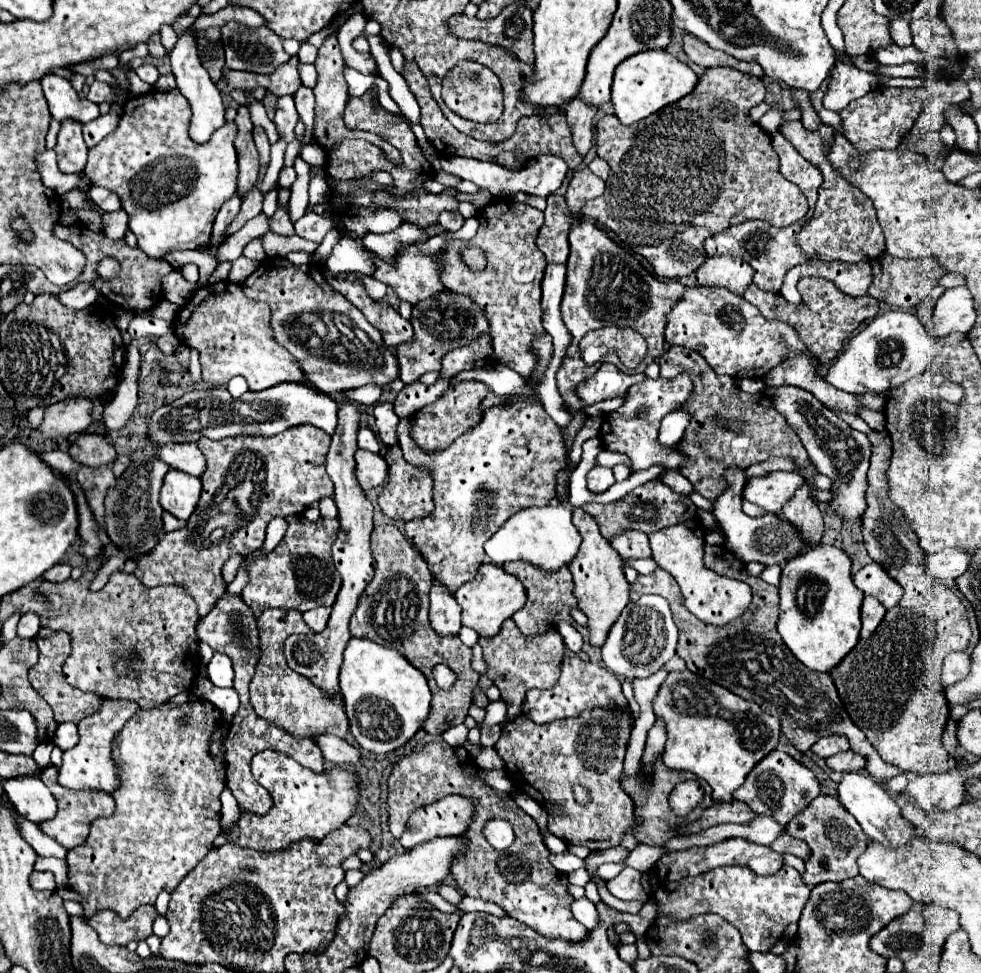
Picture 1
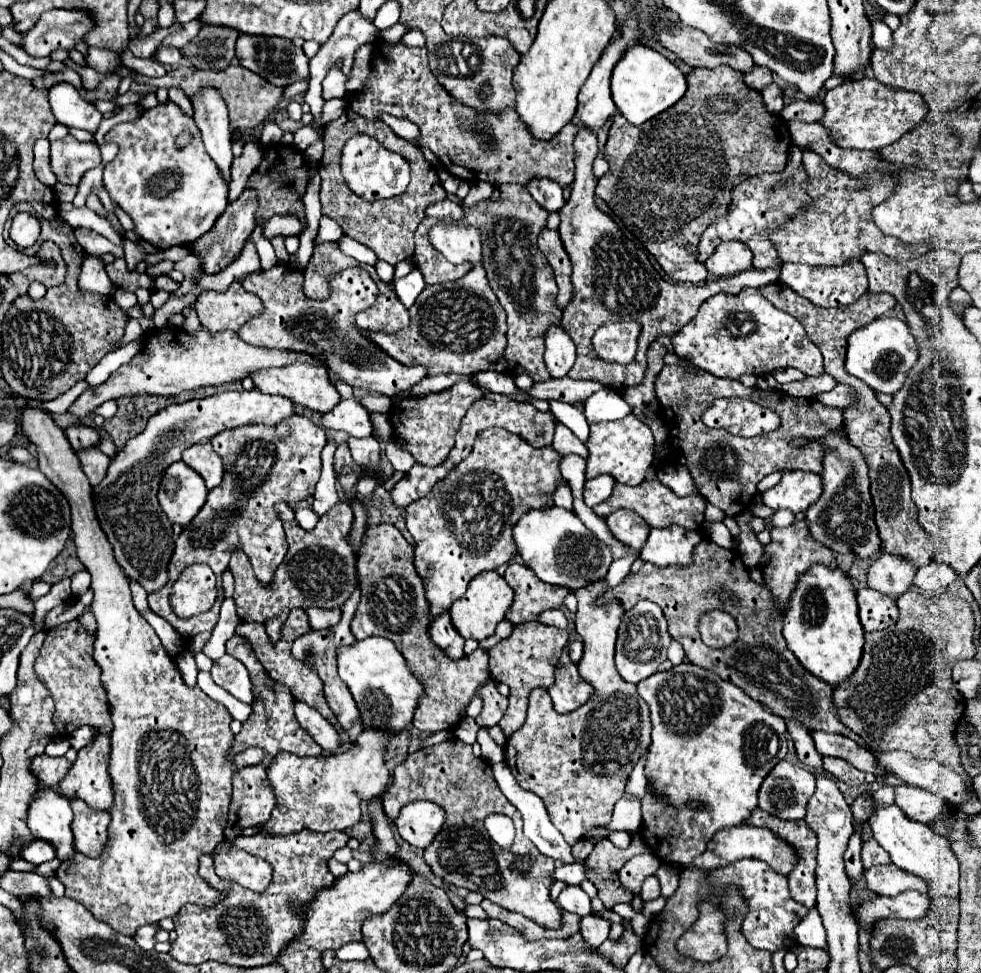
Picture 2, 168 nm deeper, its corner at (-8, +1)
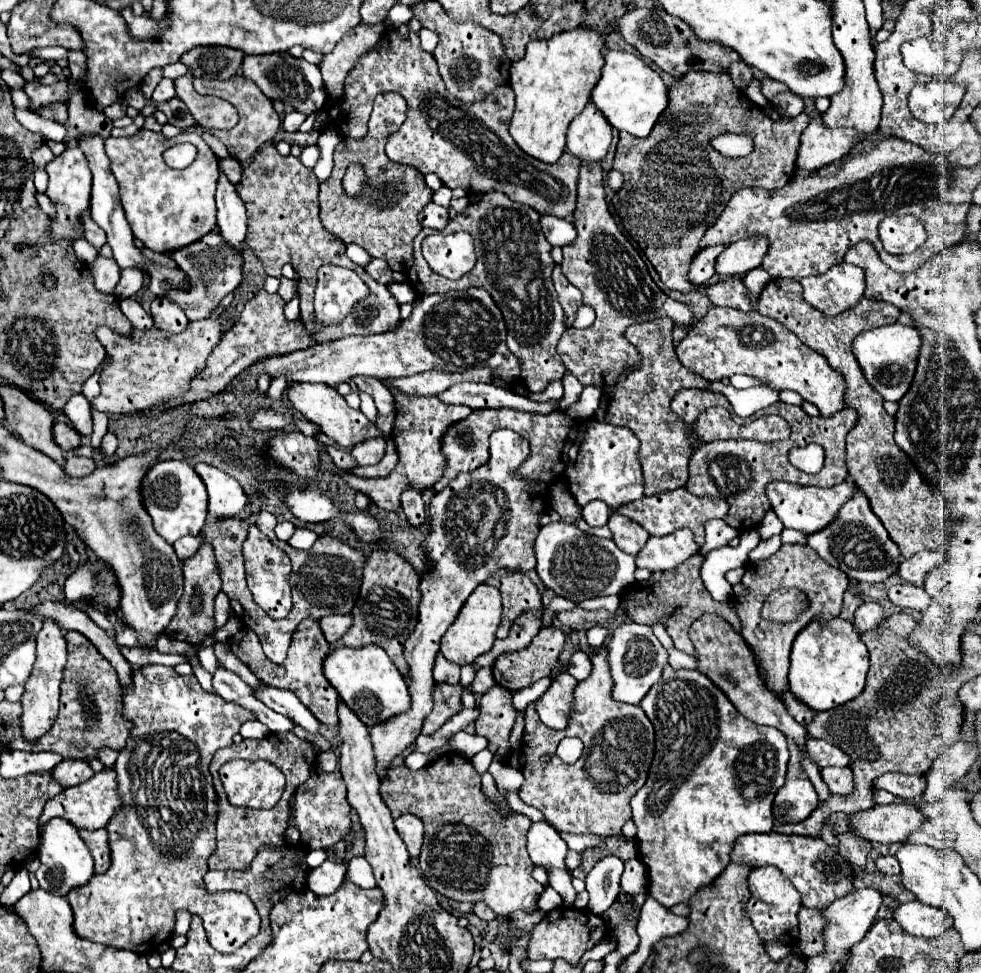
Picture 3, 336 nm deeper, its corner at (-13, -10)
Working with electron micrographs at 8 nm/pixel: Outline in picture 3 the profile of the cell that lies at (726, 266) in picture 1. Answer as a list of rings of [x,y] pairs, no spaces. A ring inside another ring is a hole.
[[[751,236],[729,244],[717,258],[717,274],[727,278],[745,276],[749,270],[761,266],[763,256],[767,254],[769,242],[765,236]]]

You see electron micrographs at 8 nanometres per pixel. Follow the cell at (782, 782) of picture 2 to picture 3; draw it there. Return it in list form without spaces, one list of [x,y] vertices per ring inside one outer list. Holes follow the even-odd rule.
[[[807,778],[787,780],[775,796],[773,814],[775,820],[781,824],[801,822],[817,808],[817,804],[819,804],[817,792]]]

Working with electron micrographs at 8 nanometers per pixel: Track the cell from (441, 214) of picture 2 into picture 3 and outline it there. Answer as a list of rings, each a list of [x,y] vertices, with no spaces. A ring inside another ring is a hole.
[[[429,202],[429,204],[421,210],[421,214],[419,214],[419,222],[421,222],[421,226],[425,226],[425,228],[441,230],[441,228],[445,228],[447,222],[449,222],[447,208],[437,206],[435,202]]]

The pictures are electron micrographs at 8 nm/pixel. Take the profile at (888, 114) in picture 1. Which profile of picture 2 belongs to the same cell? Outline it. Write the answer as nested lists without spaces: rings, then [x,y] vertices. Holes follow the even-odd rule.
[[[862,77],[848,85],[830,89],[822,103],[826,107],[826,115],[822,119],[824,127],[828,127],[832,137],[836,137],[836,143],[846,149],[878,151],[886,145],[892,145],[908,129],[916,127],[928,113],[928,105],[920,93],[892,89],[872,77]]]

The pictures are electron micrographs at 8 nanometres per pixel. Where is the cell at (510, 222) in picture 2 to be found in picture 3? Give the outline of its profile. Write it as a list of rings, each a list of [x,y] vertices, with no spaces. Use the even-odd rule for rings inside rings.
[[[487,192],[479,202],[469,204],[443,228],[443,232],[467,230],[471,234],[477,252],[475,268],[457,282],[435,274],[421,256],[421,240],[433,232],[437,234],[437,230],[423,228],[413,240],[415,262],[407,274],[411,288],[419,296],[467,290],[471,286],[485,288],[503,312],[507,324],[507,346],[521,362],[521,380],[529,392],[541,392],[551,380],[563,378],[567,372],[565,364],[555,352],[555,346],[565,332],[563,308],[557,302],[557,292],[551,282],[551,270],[555,266],[551,260],[551,244],[545,240],[539,220],[541,216],[533,208],[513,202],[501,192]],[[503,248],[507,252],[501,252]]]

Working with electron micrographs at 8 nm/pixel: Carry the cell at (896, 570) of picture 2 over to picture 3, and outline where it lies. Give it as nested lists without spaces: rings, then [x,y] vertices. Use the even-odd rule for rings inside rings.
[[[923,550],[919,554],[915,554],[913,558],[901,562],[899,566],[899,576],[907,582],[911,582],[913,586],[923,586],[925,576],[931,568],[935,568],[937,564],[941,564],[945,560],[947,550]]]

